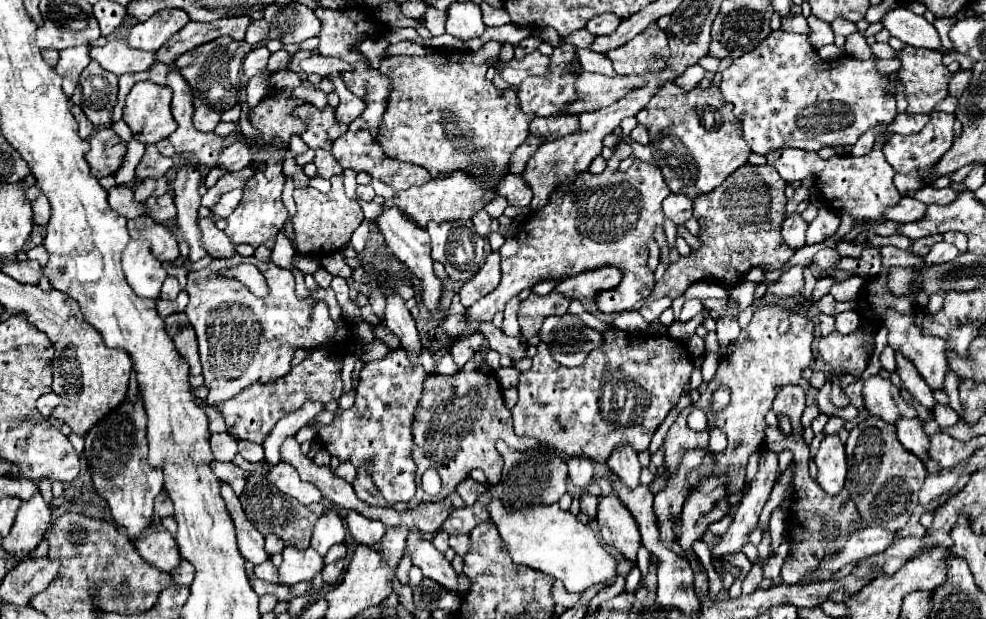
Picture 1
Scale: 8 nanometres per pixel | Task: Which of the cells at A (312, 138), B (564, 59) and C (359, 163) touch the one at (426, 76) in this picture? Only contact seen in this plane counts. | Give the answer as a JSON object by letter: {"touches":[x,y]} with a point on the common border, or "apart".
{"A":"apart","B":{"touches":[520,108]},"C":{"touches":[402,160]}}

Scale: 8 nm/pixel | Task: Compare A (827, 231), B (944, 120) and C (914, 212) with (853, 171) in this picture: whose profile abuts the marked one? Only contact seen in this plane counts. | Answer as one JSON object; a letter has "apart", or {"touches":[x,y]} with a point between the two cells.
{"A":{"touches":[831,207]},"B":{"touches":[886,158]},"C":{"touches":[892,206]}}

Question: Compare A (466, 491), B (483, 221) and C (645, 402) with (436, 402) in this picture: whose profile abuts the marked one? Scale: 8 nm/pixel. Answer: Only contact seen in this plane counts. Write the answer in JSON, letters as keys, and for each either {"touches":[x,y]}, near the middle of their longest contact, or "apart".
{"A":{"touches":[461,483]},"B":"apart","C":{"touches":[518,434]}}

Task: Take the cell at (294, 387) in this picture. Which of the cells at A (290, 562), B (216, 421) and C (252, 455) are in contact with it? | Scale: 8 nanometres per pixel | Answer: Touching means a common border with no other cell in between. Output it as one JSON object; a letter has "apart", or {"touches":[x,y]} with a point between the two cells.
{"A":"apart","B":{"touches":[222,417]},"C":{"touches":[250,441]}}

